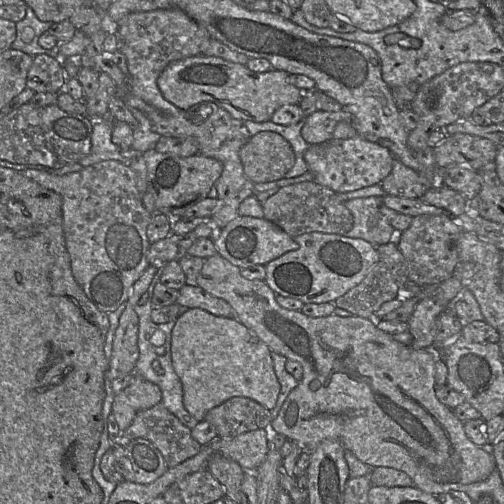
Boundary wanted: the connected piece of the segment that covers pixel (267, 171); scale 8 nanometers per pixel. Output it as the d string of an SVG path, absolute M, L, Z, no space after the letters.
M261 131L241 147L239 157L248 179L254 184L285 178L295 164L289 142L280 134Z

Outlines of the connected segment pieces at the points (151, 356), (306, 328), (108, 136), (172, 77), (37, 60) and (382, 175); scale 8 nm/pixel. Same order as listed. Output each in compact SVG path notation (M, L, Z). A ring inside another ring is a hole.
M145 302L144 304L136 304L133 309L139 317L139 332L138 332L138 347L139 347L139 358L136 363L135 372L144 378L145 380L156 384L162 392L161 403L164 407L173 415L175 415L179 421L192 430L198 423L198 421L185 409L183 405L183 387L180 378L176 374L172 362L171 362L171 333L175 325L176 320L169 321L163 324L157 324L152 321L151 312L154 306L151 302ZM156 330L161 330L165 333L165 342L163 346L154 346L150 339L152 334Z
M220 254L206 258L204 265L196 279L196 285L208 293L227 301L235 311L235 317L252 332L254 332L271 351L287 359L298 362L303 368L303 377L287 396L278 416L271 421L269 430L279 433L287 440L296 442L303 452L311 453L325 440L337 440L346 451L350 451L364 464L372 468L389 467L406 473L413 482L413 487L437 496L449 491L461 490L463 485L480 482L489 477L496 470L494 458L486 447L475 445L465 434L463 422L459 420L451 409L443 405L436 397L435 366L439 357L433 349L416 349L411 345L402 344L394 340L393 336L376 327L375 319L359 316L341 317L335 314L324 317L310 317L301 311L289 310L280 306L276 300L276 293L264 280L249 280L242 275L241 268L229 262Z
M108 118L93 119L92 149L87 156L79 161L84 167L105 160L118 160L129 166L132 160L141 154L133 148L123 151L112 142L115 123L116 121Z
M198 55L169 64L157 84L164 98L181 110L202 102L213 102L237 120L267 122L276 109L288 104L299 105L304 96L304 91L288 82L288 75L286 71L276 69L254 72L240 63Z
M47 54L36 55L27 76L27 88L38 92L59 94L64 90L67 76L62 62Z
M355 135L311 145L305 151L304 159L315 182L337 193L344 193L380 184L390 174L394 156L387 148Z

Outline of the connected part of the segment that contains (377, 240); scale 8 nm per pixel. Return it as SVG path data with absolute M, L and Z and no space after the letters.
M372 196L346 201L345 206L353 216L353 227L344 236L365 240L376 247L388 242L395 243L395 238L400 231L396 231L390 223L398 212L386 207L382 200L382 197Z

